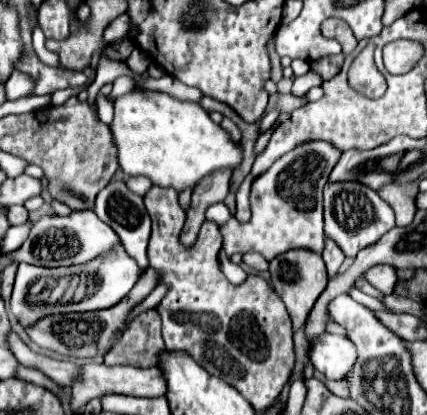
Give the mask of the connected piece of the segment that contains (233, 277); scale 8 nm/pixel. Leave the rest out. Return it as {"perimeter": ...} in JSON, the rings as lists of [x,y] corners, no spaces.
{"perimeter":[[[220,251],[220,255],[218,255],[218,261],[220,261],[220,271],[224,273],[224,277],[226,277],[230,283],[234,283],[234,285],[240,285],[240,283],[246,279],[246,273],[244,273],[244,269],[242,269],[240,265],[234,265],[234,263],[230,261],[230,257],[228,257],[224,251]]]}

